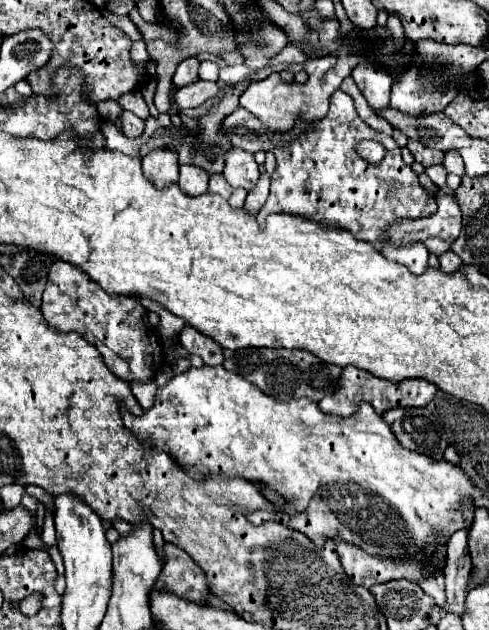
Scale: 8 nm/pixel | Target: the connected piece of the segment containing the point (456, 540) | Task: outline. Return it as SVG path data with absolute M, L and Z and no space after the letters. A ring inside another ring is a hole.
M468 528L458 530L448 538L448 554L444 566L446 578L446 612L464 614L464 596L468 592L468 578L472 570L472 560L468 552Z

